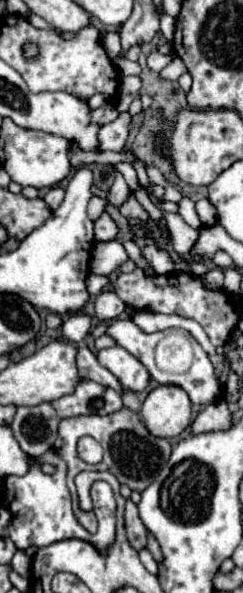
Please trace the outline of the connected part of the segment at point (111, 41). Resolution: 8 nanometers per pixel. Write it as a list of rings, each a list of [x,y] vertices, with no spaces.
[[[107,31],[105,33],[105,39],[103,39],[103,47],[107,51],[107,55],[113,59],[113,57],[119,57],[121,55],[121,43],[119,43],[119,35],[115,31]]]

